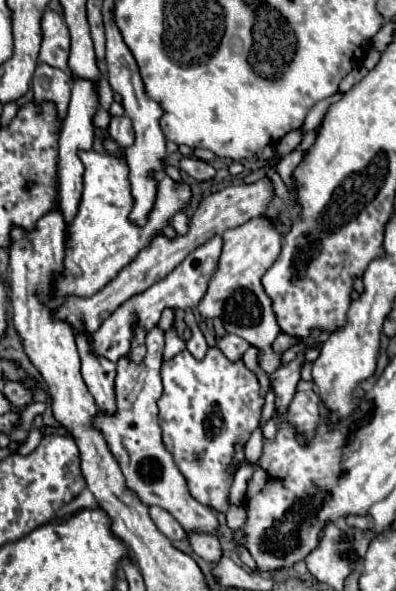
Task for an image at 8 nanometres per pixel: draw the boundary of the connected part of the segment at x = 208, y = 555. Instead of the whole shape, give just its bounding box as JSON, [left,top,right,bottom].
[188,531,222,563]

